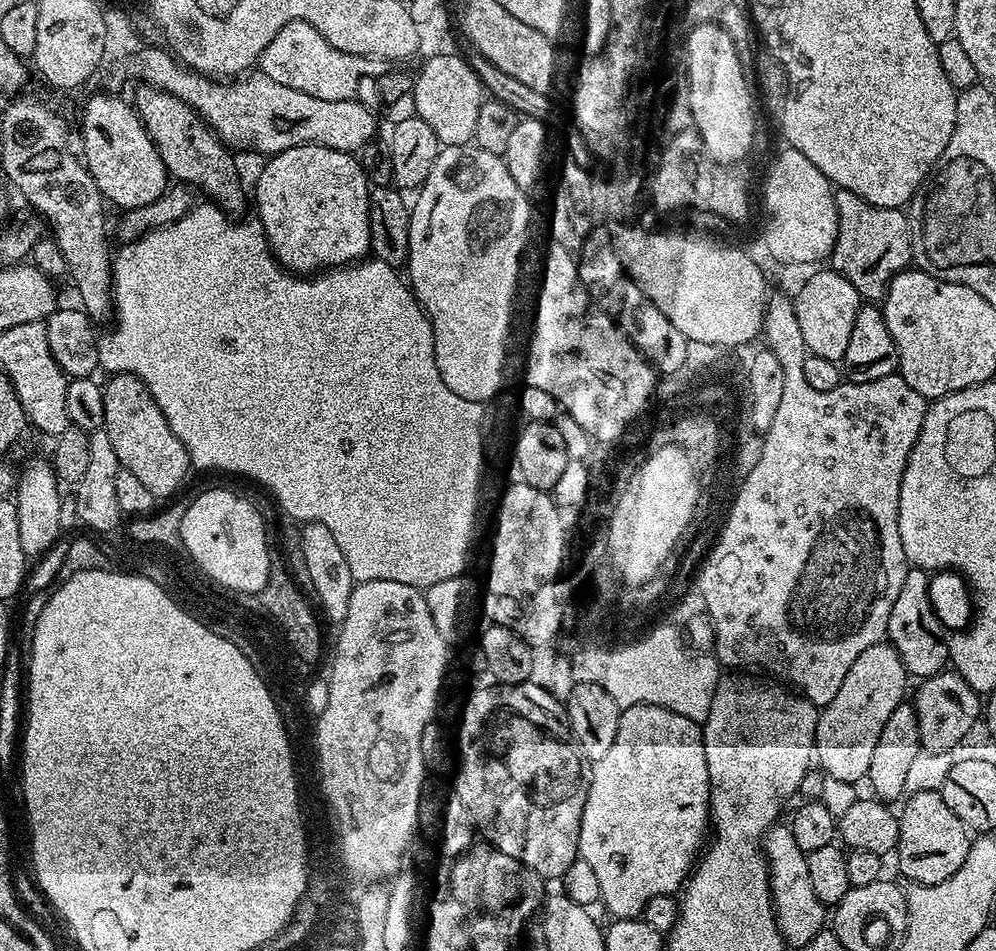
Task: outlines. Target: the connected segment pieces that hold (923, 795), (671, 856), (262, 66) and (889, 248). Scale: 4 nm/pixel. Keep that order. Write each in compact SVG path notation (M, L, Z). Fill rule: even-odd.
M939 791L914 792L903 801L904 809L898 812L900 833L895 855L900 856L900 872L905 876L905 881L914 884L946 882L958 870L958 866L966 862L970 830L960 821L958 814L946 806Z
M635 704L621 711L618 734L614 734L614 743L610 745L610 751L607 754L602 754L602 758L591 765L586 806L582 810L582 822L580 823L579 859L590 862L594 874L598 874L599 903L608 907L609 917L618 920L631 920L639 917L643 913L646 904L650 902L650 898L671 896L683 889L688 877L694 871L694 865L697 863L702 849L705 847L706 833L710 828L710 815L708 812L708 803L710 802L709 782L710 774L706 766L704 730L697 721L657 704Z
M301 20L287 23L274 36L260 55L258 68L275 82L330 101L346 101L355 97L361 76L376 77L376 68L372 68L372 57L346 54L330 46L314 26Z
M836 188L835 197L838 230L830 255L831 271L842 274L865 301L883 301L888 284L913 263L908 217L899 208L868 204L866 198L845 188Z

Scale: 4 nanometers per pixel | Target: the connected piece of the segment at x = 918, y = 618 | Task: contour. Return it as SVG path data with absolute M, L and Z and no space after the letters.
M909 567L902 582L902 590L898 590L898 598L894 598L894 610L890 610L888 619L887 643L892 645L898 658L902 658L904 668L912 678L936 676L950 664L946 629L940 624L928 601L929 577L923 568Z

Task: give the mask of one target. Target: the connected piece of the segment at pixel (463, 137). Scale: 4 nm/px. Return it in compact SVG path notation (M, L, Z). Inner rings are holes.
M463 55L455 56L429 56L423 61L424 65L414 76L410 104L413 104L415 115L422 118L422 122L430 125L430 130L438 134L441 145L458 146L459 144L470 144L474 141L474 126L478 123L478 112L482 110L486 99L486 93L480 84L478 74L470 70L467 59Z

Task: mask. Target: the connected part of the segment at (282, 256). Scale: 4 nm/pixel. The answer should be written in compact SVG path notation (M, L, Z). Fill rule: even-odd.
M300 145L292 149L282 150L273 155L268 165L255 177L256 180L256 212L264 233L268 239L268 247L271 248L273 256L276 257L280 267L293 274L319 274L330 268L343 268L347 265L357 263L369 255L370 252L370 214L368 213L368 194L370 183L364 177L360 164L355 155L347 152L339 152L338 149L328 149L322 145Z

